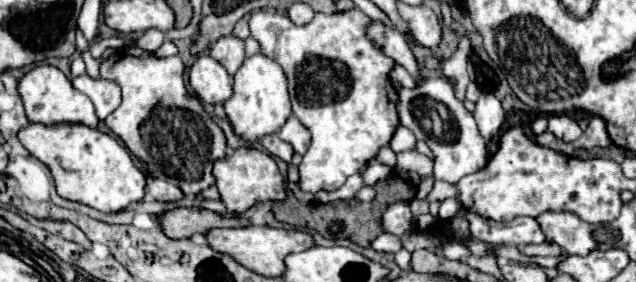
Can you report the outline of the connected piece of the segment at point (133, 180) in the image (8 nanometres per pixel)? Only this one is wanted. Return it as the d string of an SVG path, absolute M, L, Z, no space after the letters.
M30 123L20 129L22 145L44 165L50 167L60 197L84 203L104 213L124 211L132 203L140 203L146 193L146 175L134 165L128 149L120 142L84 125L40 125Z

